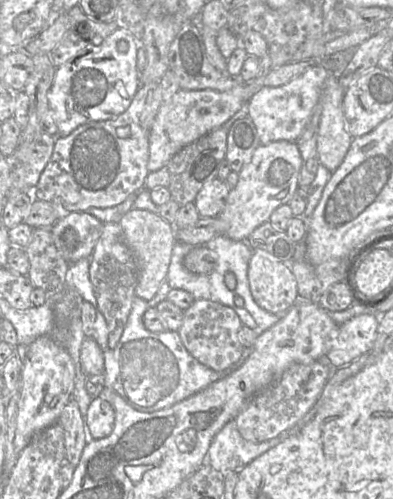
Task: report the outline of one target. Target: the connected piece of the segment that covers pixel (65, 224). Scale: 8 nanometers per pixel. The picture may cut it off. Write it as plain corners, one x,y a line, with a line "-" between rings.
88,212
64,213
50,228
54,244
69,264
90,258
104,223

